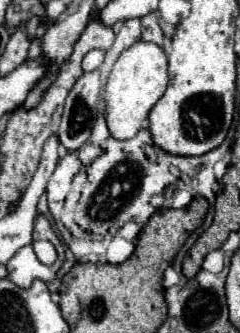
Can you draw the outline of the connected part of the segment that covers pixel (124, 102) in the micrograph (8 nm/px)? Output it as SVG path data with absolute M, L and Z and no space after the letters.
M137 42L131 48L127 48L115 62L109 82L105 86L105 118L109 132L117 140L133 138L141 128L143 120L149 116L155 102L163 96L167 88L169 76L167 76L167 56L161 46L153 42Z

